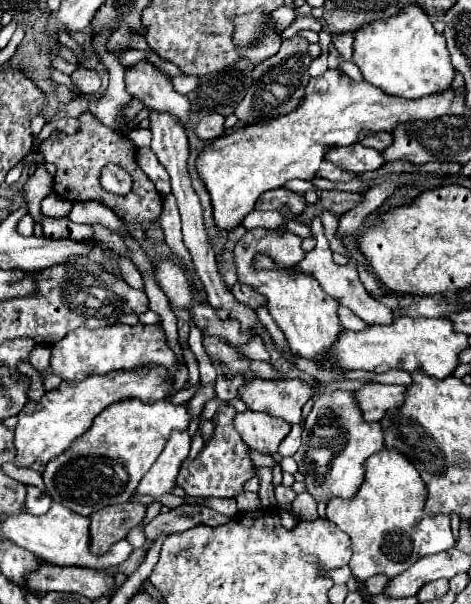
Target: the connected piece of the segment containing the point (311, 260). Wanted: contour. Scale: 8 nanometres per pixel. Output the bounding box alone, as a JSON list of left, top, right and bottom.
[295,218,393,325]

